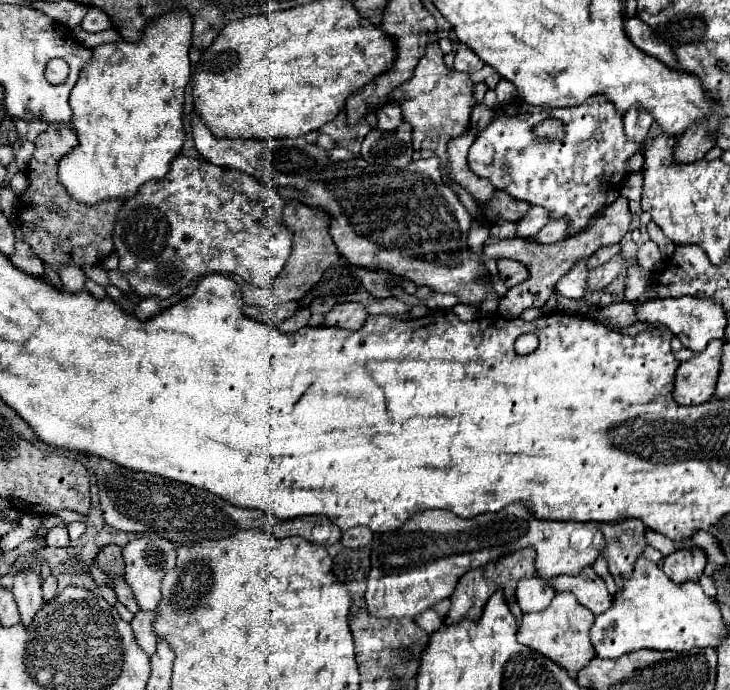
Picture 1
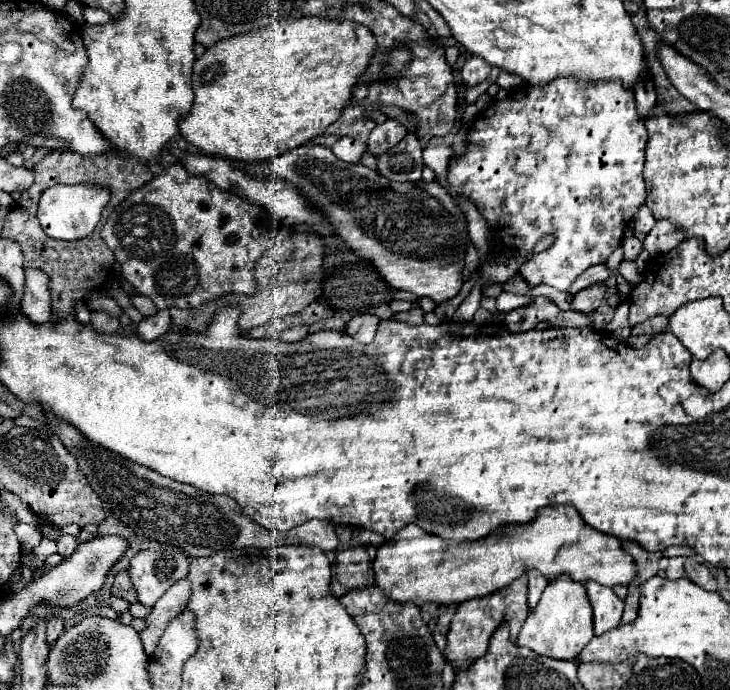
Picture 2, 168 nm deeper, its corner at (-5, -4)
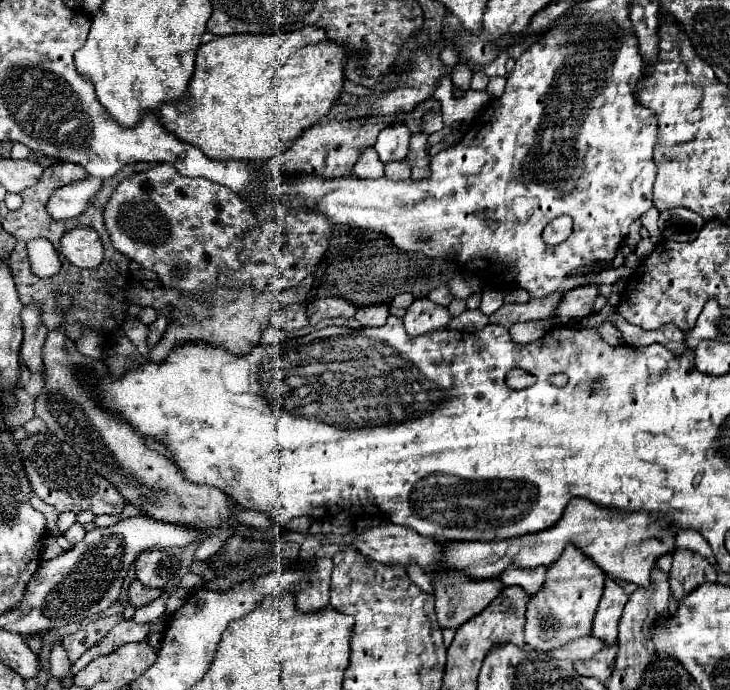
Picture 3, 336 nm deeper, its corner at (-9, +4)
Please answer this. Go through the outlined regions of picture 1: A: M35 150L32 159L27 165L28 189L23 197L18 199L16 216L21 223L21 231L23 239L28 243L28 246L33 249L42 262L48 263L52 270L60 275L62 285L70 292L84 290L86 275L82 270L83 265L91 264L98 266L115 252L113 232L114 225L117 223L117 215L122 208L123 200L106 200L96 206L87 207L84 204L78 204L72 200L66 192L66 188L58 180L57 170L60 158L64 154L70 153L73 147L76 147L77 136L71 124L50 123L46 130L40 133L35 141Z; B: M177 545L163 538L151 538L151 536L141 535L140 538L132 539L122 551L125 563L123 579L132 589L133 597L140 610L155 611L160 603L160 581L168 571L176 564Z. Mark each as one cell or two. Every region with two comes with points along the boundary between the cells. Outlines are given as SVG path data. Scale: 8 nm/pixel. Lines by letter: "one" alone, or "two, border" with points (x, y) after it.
A: two, border (81, 268), (65, 262), (57, 271)
B: one

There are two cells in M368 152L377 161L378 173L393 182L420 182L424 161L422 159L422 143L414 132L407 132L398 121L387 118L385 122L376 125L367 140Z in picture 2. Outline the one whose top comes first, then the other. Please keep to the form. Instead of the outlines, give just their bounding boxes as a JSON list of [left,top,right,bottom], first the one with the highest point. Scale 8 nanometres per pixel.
[[367,118,407,158],[376,132,424,182]]

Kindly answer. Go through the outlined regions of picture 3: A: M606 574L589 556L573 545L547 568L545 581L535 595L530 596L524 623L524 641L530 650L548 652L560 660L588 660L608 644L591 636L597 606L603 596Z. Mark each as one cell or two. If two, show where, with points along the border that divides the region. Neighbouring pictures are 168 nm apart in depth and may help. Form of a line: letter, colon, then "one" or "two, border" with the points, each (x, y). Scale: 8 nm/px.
A: two, border (590, 634), (574, 638), (567, 644), (547, 651)

